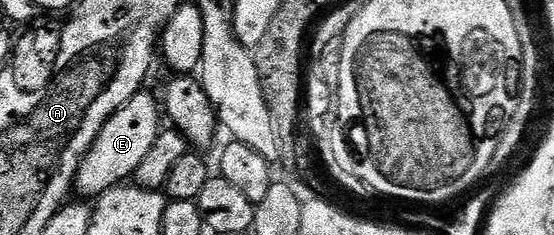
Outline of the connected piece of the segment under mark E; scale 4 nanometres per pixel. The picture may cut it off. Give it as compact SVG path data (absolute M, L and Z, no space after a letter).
M139 93L132 97L132 101L128 101L118 110L116 114L104 125L104 129L100 129L100 133L96 137L96 141L92 145L92 149L84 157L84 161L78 170L78 178L76 180L76 191L82 197L97 197L110 191L114 187L125 184L127 180L133 176L136 169L140 169L140 161L144 161L144 157L148 154L148 149L152 149L152 145L156 145L156 137L158 132L164 127L164 111L152 96L147 93Z

